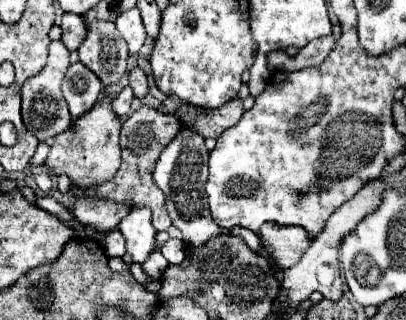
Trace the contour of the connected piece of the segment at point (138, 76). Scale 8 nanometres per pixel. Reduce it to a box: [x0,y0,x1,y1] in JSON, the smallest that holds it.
[129,68,147,98]

